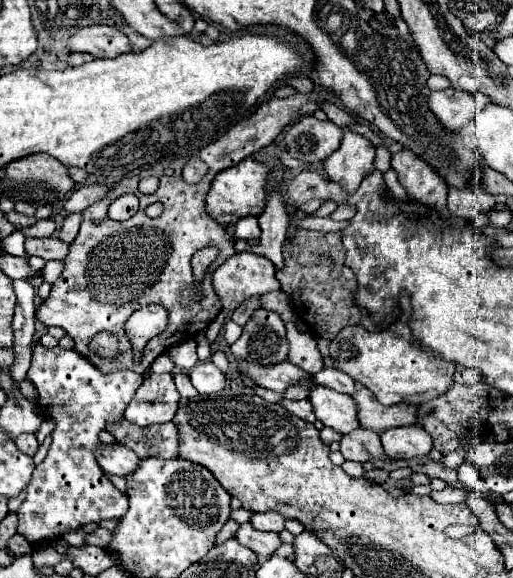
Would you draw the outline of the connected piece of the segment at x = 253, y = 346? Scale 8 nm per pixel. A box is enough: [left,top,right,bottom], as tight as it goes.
[231,309,287,365]

